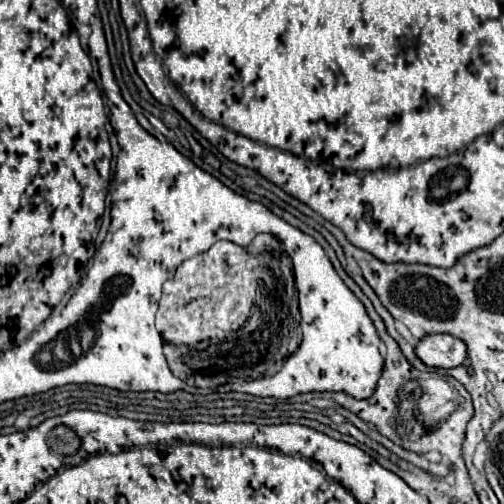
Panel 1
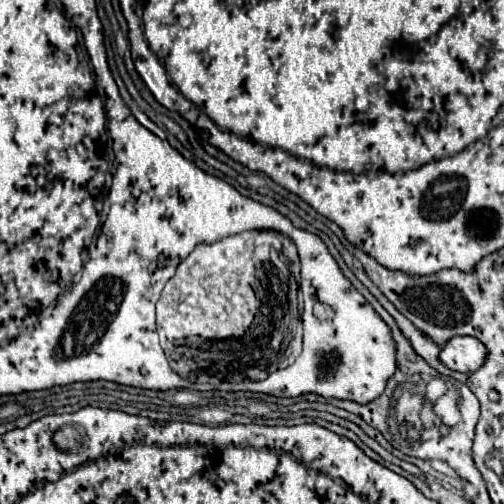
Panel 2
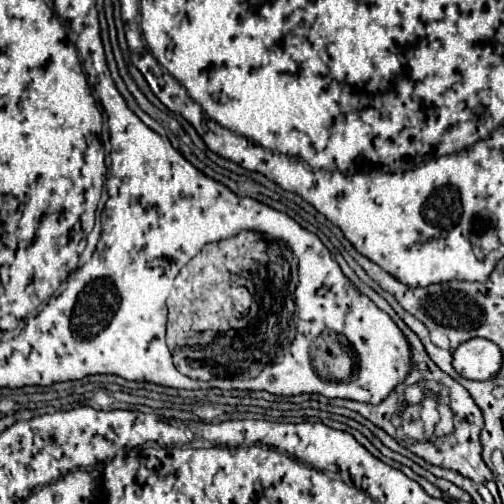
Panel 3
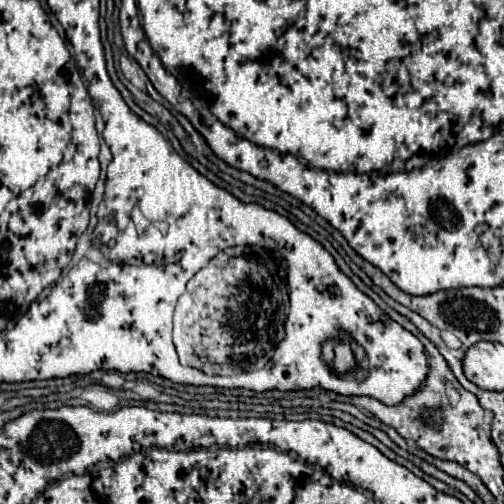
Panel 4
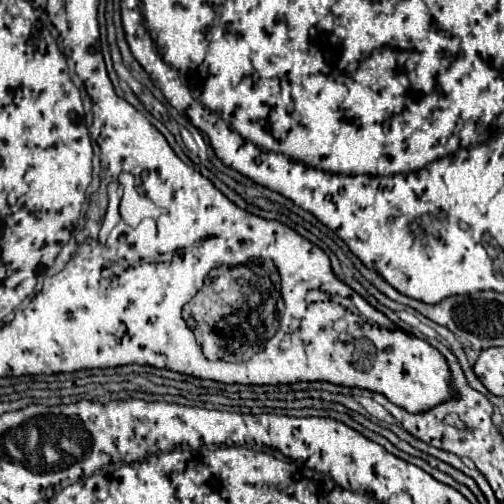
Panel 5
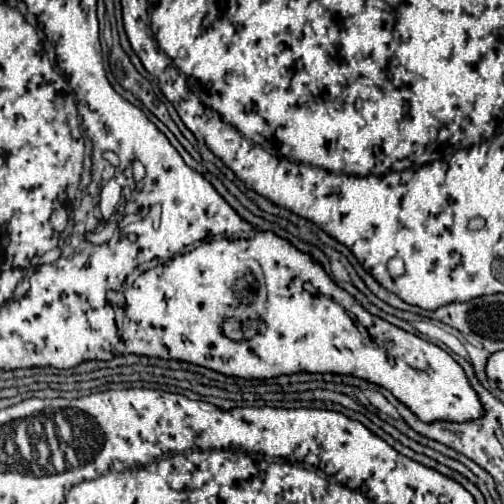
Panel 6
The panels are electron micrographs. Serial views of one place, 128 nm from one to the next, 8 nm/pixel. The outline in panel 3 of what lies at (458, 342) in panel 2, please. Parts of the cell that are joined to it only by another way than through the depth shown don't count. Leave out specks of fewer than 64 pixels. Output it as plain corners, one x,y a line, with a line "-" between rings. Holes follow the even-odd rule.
470,338
454,350
452,366
468,380
486,380
500,368
500,348
486,338

